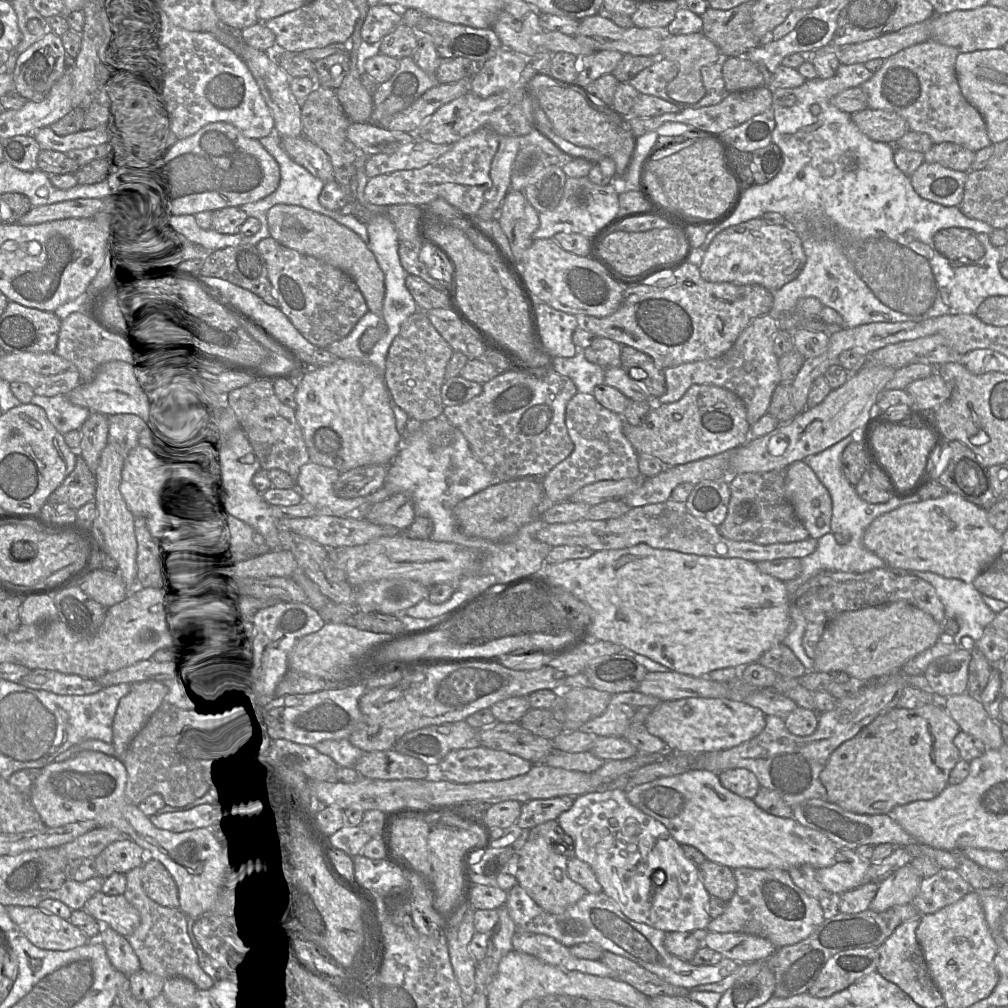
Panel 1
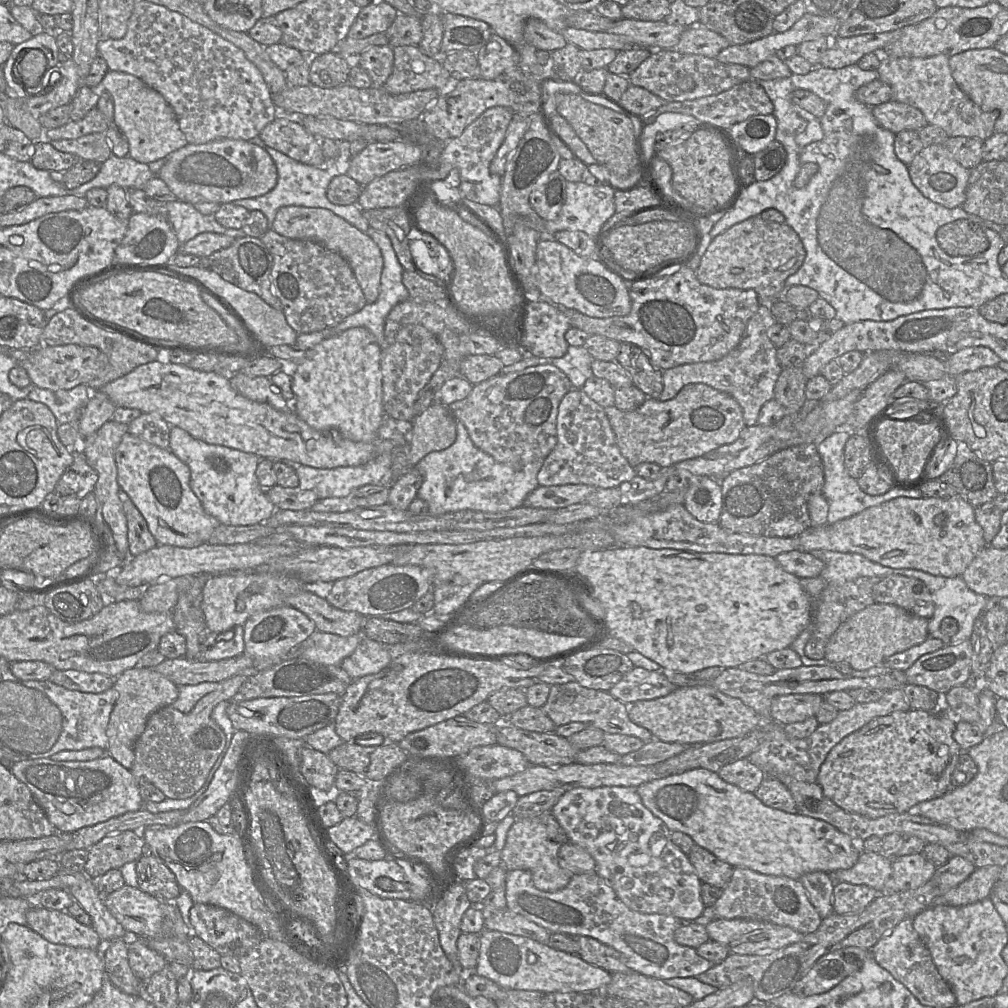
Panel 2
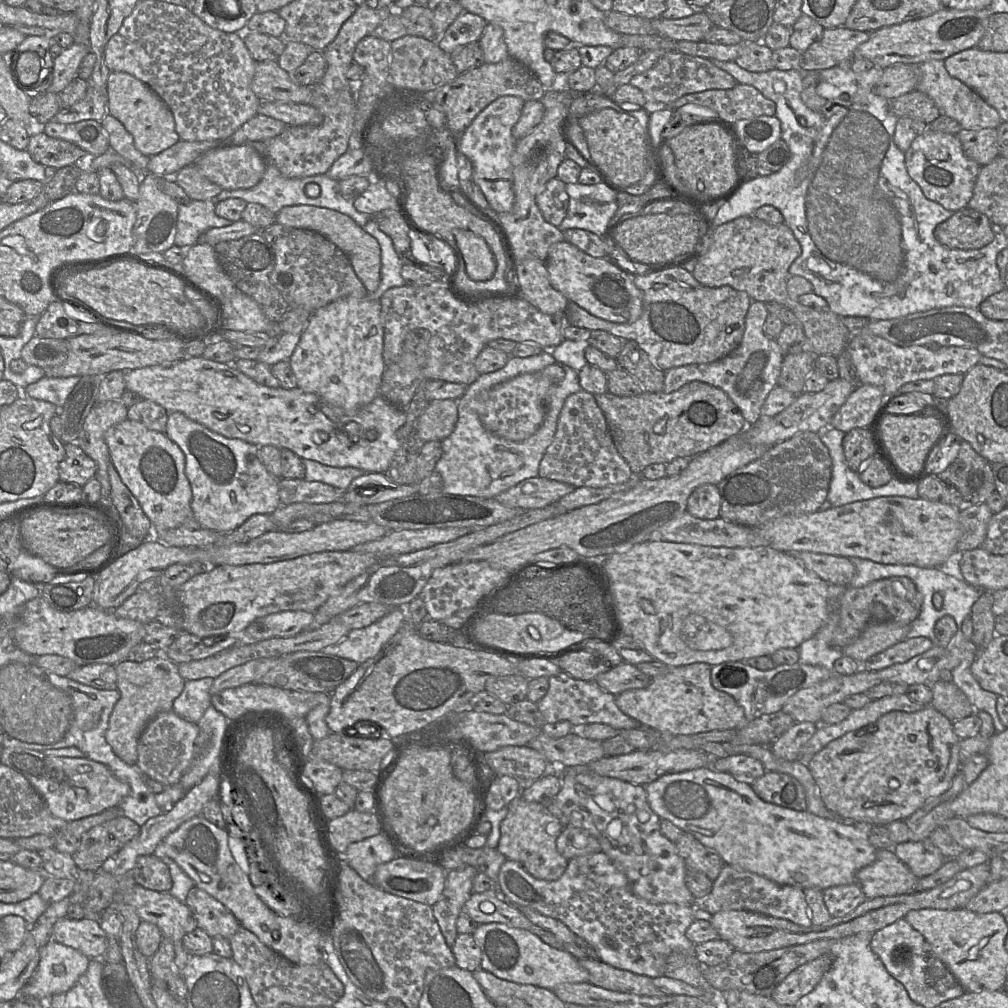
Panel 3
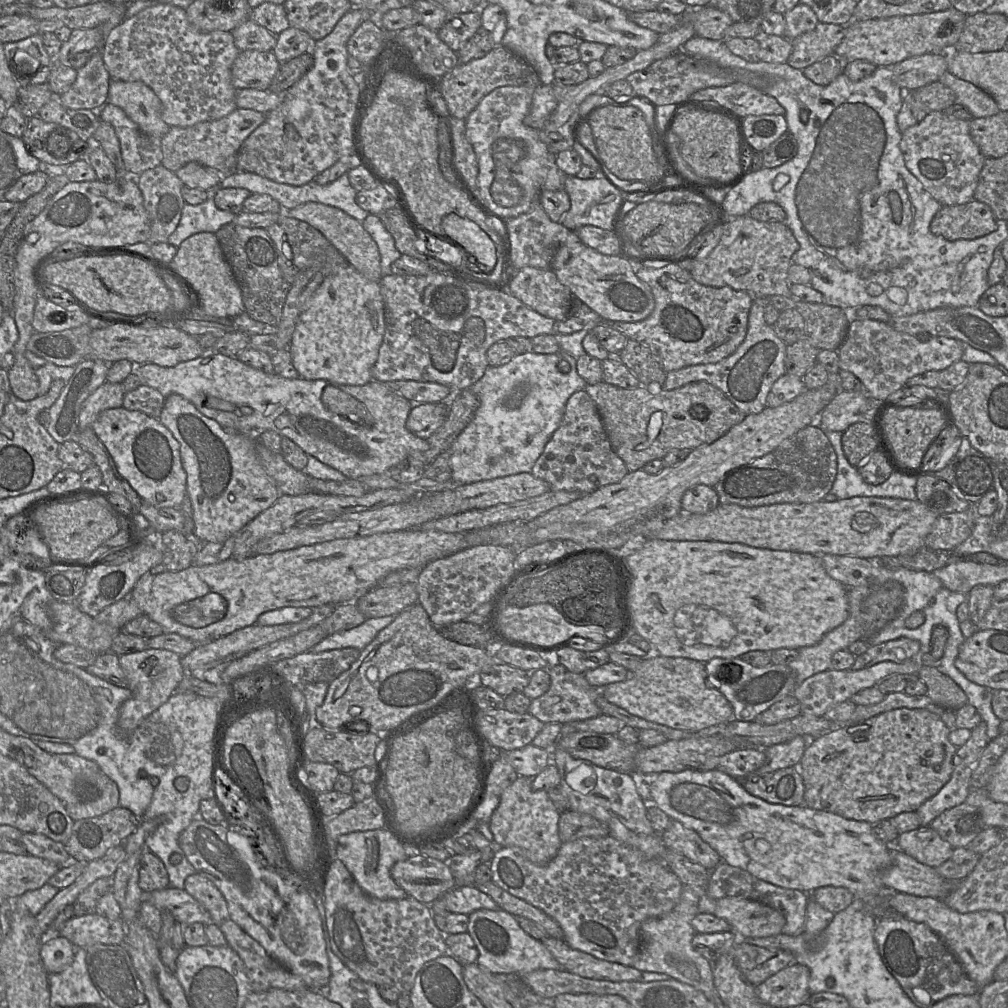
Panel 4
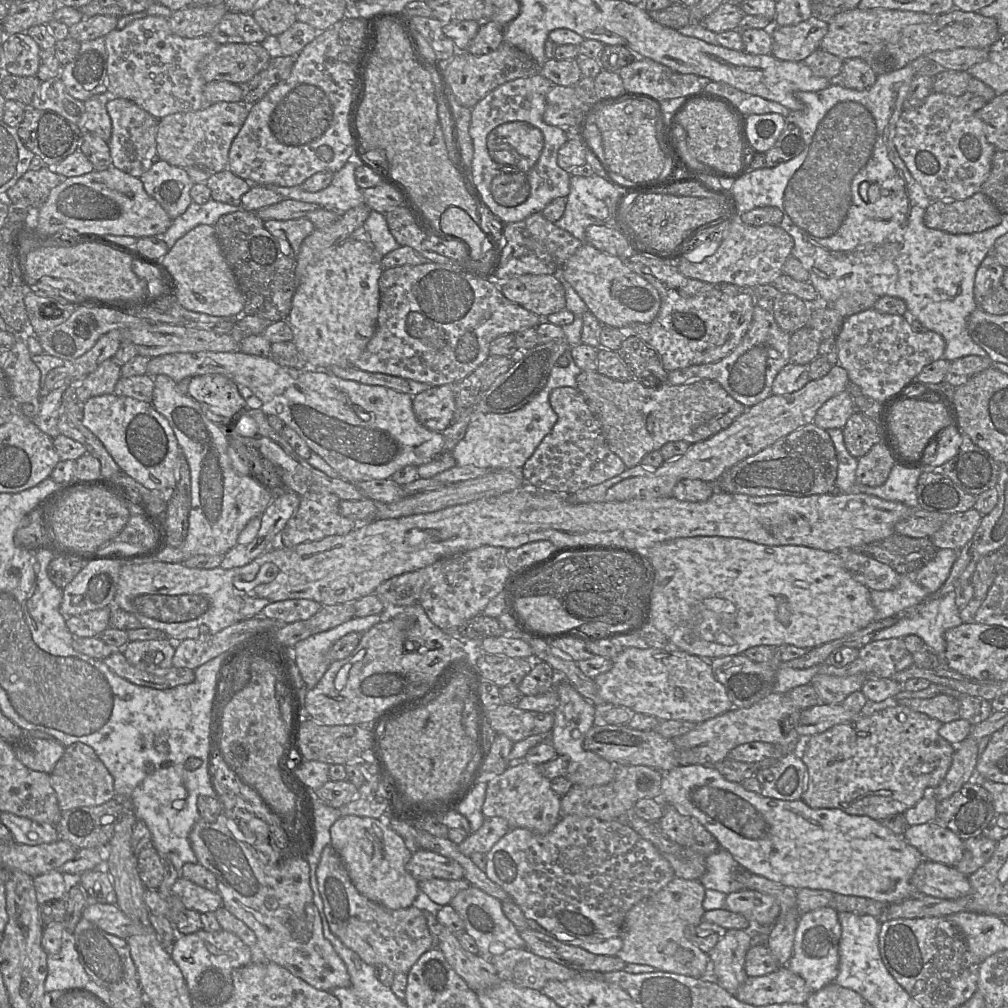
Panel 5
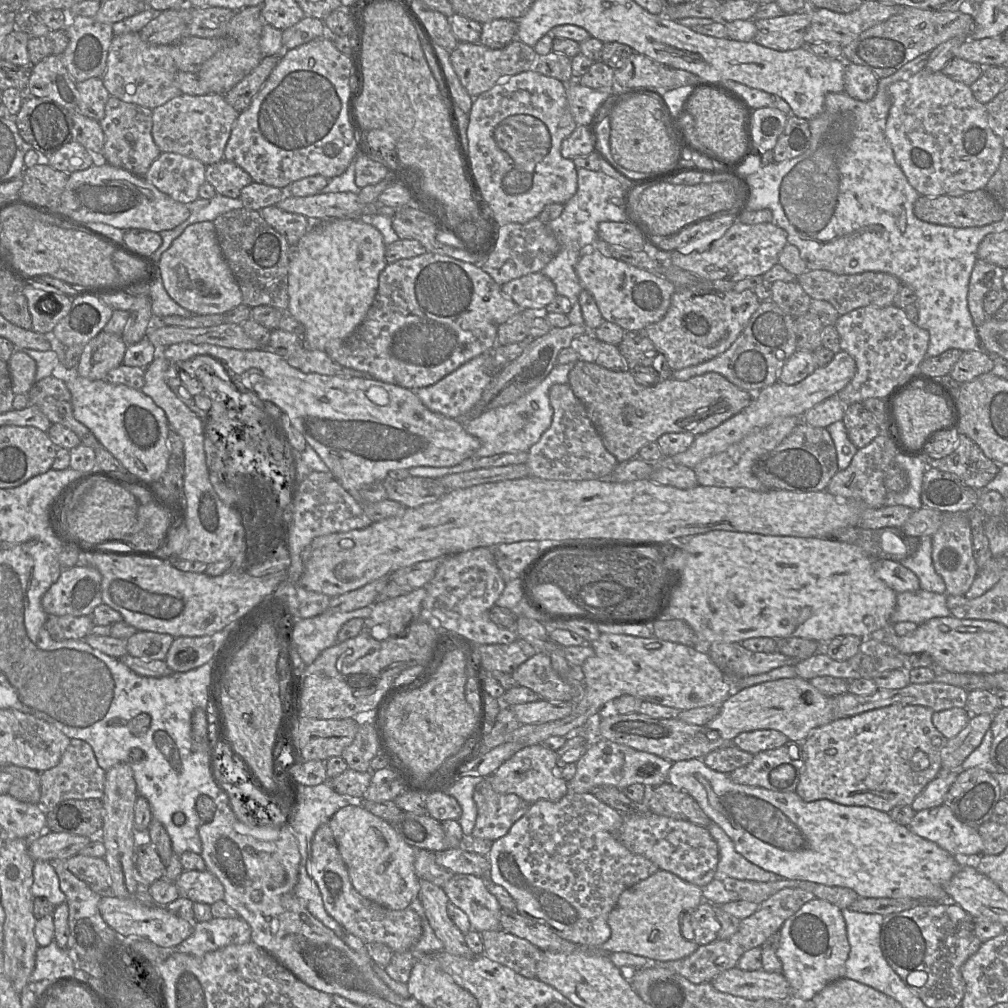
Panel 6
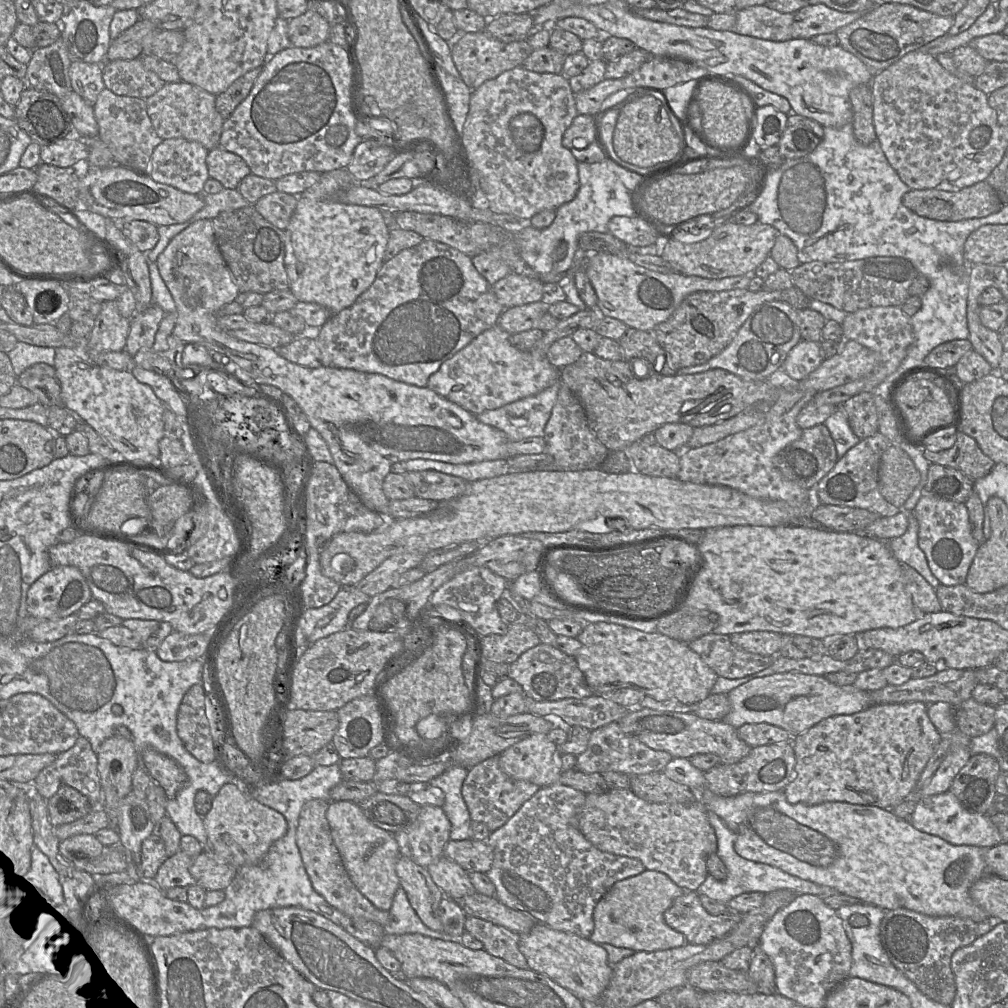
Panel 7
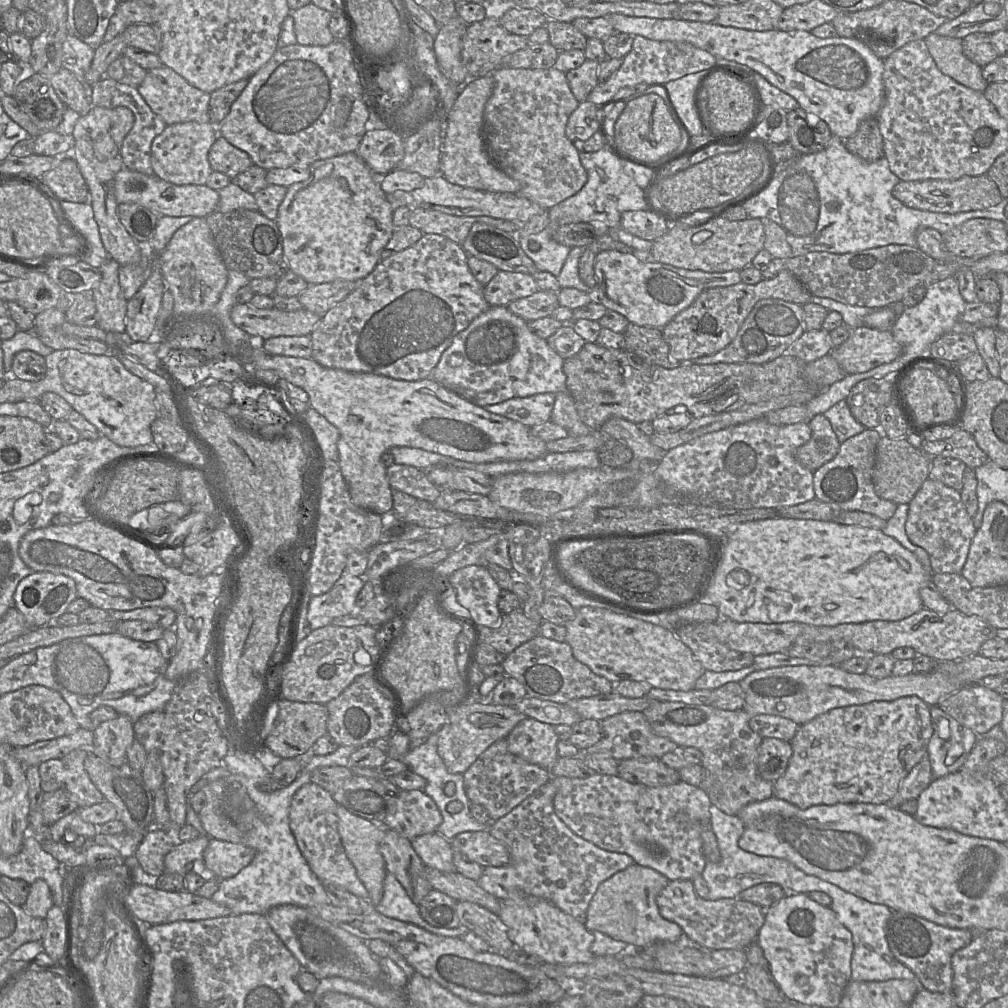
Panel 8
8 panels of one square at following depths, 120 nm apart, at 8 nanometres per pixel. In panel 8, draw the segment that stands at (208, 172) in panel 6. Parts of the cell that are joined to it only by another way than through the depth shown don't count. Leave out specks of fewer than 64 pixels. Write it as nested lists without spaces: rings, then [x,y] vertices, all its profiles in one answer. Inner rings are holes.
[[[220,135],[210,148],[208,160],[212,171],[221,172],[231,180],[252,165],[246,152],[236,148]]]

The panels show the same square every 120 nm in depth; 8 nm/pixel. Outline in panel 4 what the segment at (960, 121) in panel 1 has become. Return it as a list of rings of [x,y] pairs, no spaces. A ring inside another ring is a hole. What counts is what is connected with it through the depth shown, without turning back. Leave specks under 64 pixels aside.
[[[949,71],[945,72],[939,81],[955,93],[956,103],[963,105],[973,118],[990,117],[1001,111],[991,95]]]

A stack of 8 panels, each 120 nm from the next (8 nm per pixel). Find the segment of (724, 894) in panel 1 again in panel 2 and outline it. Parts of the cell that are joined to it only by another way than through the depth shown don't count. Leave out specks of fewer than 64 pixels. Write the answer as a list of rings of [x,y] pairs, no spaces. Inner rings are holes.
[[[696,843],[687,856],[703,883],[722,890],[730,881],[733,867]]]

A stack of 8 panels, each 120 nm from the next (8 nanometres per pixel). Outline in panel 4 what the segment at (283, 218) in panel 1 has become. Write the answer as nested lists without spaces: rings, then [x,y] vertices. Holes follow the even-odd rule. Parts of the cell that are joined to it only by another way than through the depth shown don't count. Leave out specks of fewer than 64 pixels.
[[[308,202],[295,208],[284,210],[282,215],[307,222],[320,231],[346,258],[348,263],[368,280],[379,282],[382,278],[380,253],[376,242],[363,228],[360,221],[343,210],[322,203]]]

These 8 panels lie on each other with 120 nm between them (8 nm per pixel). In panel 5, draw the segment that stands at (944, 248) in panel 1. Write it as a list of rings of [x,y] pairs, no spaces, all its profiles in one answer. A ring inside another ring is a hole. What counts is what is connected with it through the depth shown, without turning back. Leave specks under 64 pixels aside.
[[[978,192],[962,200],[933,200],[925,210],[924,224],[950,234],[972,234],[999,225],[1002,216],[992,200]]]

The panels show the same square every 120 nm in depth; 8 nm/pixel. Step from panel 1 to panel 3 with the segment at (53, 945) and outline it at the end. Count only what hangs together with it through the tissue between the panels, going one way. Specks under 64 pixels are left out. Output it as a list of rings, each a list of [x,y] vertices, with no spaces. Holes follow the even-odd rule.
[[[59,919],[53,926],[51,939],[70,946],[89,958],[101,958],[107,947],[107,937],[96,919]]]

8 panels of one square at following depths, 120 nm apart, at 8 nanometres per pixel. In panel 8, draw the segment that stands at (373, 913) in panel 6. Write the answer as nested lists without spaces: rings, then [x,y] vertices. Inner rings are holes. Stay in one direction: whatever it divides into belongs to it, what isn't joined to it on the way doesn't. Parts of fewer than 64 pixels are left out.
[[[312,781],[303,785],[291,801],[289,810],[291,831],[299,850],[324,886],[339,887],[364,900],[369,900],[369,893],[343,847],[338,831],[337,807],[338,803],[324,788]]]

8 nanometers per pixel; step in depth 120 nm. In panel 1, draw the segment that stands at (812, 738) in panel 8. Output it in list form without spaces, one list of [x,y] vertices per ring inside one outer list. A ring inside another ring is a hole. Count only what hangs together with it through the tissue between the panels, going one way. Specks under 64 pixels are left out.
[[[944,702],[913,709],[895,707],[880,714],[830,755],[820,773],[827,800],[847,811],[878,815],[889,814],[899,805],[937,797],[948,785],[949,774],[961,759],[960,752],[954,745],[954,738],[960,731],[959,725],[944,707]]]

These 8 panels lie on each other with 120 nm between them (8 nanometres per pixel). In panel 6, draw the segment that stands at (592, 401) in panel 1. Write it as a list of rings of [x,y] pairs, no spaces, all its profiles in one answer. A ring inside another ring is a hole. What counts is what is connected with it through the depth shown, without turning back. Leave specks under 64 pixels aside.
[[[555,384],[549,392],[553,418],[550,427],[528,450],[529,476],[544,480],[581,481],[608,477],[619,462],[607,451],[584,404],[568,384]]]

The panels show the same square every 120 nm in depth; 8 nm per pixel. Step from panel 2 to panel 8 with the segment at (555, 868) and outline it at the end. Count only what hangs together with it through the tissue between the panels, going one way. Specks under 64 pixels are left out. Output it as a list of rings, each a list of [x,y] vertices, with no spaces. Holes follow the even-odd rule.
[[[524,718],[507,737],[510,753],[550,771],[559,757],[554,728],[534,718]]]

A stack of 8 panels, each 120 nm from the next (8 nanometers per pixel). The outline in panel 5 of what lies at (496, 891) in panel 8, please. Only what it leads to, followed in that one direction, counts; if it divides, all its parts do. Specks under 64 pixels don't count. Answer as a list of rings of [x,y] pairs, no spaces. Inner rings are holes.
[[[567,815],[559,819],[555,827],[547,834],[536,834],[526,828],[510,829],[486,854],[487,865],[485,874],[494,883],[501,886],[520,907],[527,919],[532,919],[540,924],[548,934],[556,939],[579,946],[591,953],[616,956],[622,948],[622,927],[629,910],[643,899],[657,893],[664,888],[673,878],[675,872],[671,864],[664,858],[659,850],[648,840],[642,838],[629,825],[620,821],[602,821],[594,817]]]

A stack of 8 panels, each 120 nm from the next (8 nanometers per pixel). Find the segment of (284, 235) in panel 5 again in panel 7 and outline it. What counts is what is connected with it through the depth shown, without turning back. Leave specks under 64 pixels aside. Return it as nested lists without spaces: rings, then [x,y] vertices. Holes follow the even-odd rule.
[[[276,191],[260,198],[253,206],[264,219],[285,231],[296,205],[297,196]]]

